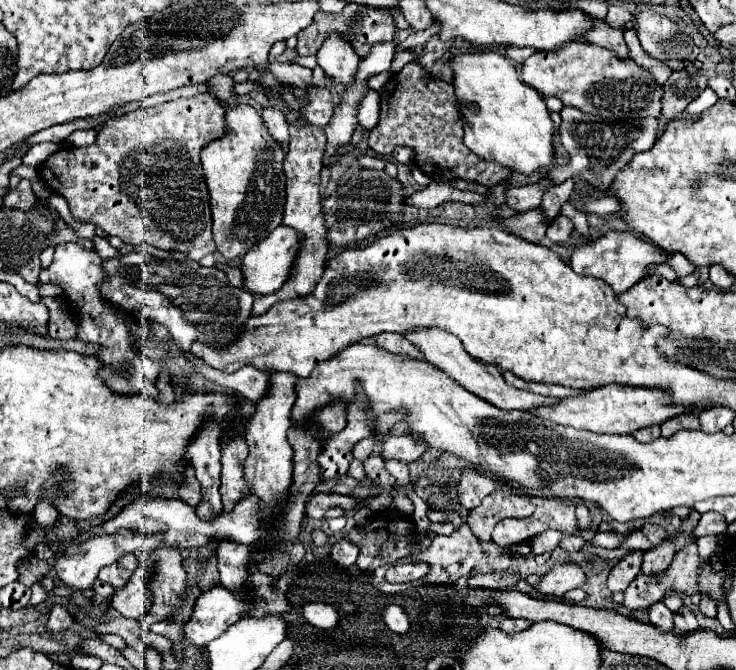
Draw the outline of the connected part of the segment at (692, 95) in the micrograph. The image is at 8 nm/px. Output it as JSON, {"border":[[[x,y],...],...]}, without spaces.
{"border":[[[686,70],[672,72],[668,82],[664,84],[662,96],[662,116],[672,120],[678,118],[686,106],[696,100],[708,88],[708,78],[702,72],[690,74]]]}

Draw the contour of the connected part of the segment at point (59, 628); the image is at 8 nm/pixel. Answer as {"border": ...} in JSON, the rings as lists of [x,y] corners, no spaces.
{"border":[[[52,606],[50,616],[48,616],[48,628],[52,632],[64,632],[66,628],[72,626],[72,616],[68,614],[68,610],[64,606]]]}

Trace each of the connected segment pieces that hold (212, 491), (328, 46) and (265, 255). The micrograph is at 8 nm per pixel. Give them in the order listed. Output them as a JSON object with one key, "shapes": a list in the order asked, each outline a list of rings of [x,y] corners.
{"shapes":[[[[208,422],[206,428],[200,428],[200,434],[192,440],[188,446],[188,452],[192,456],[192,466],[196,470],[196,478],[202,486],[204,500],[196,508],[198,516],[202,520],[212,520],[212,516],[218,516],[222,512],[222,500],[220,500],[220,444],[218,438],[220,430],[216,424]]],[[[328,36],[328,40],[324,40],[324,44],[320,46],[316,58],[318,66],[322,66],[324,72],[336,82],[342,82],[344,86],[352,84],[352,78],[360,64],[360,56],[356,56],[356,52],[352,52],[352,46],[344,44],[340,36]]],[[[286,226],[276,228],[276,232],[272,232],[266,240],[256,244],[256,248],[252,248],[244,254],[244,258],[242,258],[242,276],[244,276],[242,288],[246,292],[252,292],[254,296],[264,296],[264,294],[276,292],[286,282],[298,250],[300,250],[300,236],[292,228],[286,228]]]]}

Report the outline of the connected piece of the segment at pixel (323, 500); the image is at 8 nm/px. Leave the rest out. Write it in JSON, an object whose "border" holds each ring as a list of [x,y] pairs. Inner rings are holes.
{"border":[[[312,494],[308,504],[306,504],[306,514],[310,518],[318,518],[322,520],[324,518],[324,512],[328,508],[334,508],[334,506],[340,506],[344,510],[350,510],[358,504],[358,500],[354,498],[348,498],[348,496],[340,496],[340,494]]]}

